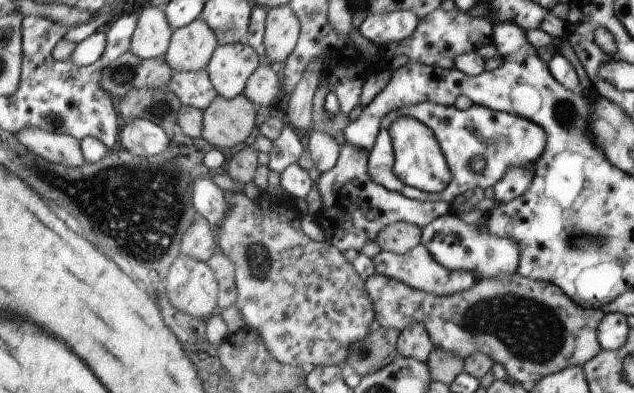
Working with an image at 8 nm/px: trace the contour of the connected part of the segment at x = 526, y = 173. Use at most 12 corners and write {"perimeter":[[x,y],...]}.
{"perimeter":[[534,163],[508,169],[493,185],[493,199],[509,202],[528,189]]}

